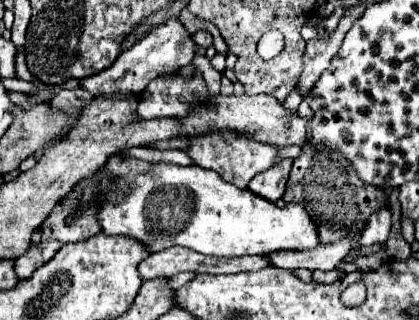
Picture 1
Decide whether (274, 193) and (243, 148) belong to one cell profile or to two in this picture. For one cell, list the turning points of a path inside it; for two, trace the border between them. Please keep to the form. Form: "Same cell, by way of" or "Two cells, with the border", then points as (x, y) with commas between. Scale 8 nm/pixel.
Two cells, with the border (248, 189), (249, 182), (254, 177), (257, 177), (257, 174), (272, 168), (278, 161), (285, 158), (293, 159)

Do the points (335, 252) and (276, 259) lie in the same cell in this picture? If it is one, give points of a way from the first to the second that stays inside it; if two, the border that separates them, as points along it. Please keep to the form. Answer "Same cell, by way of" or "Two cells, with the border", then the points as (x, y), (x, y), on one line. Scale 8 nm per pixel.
Same cell, by way of (305, 256)

